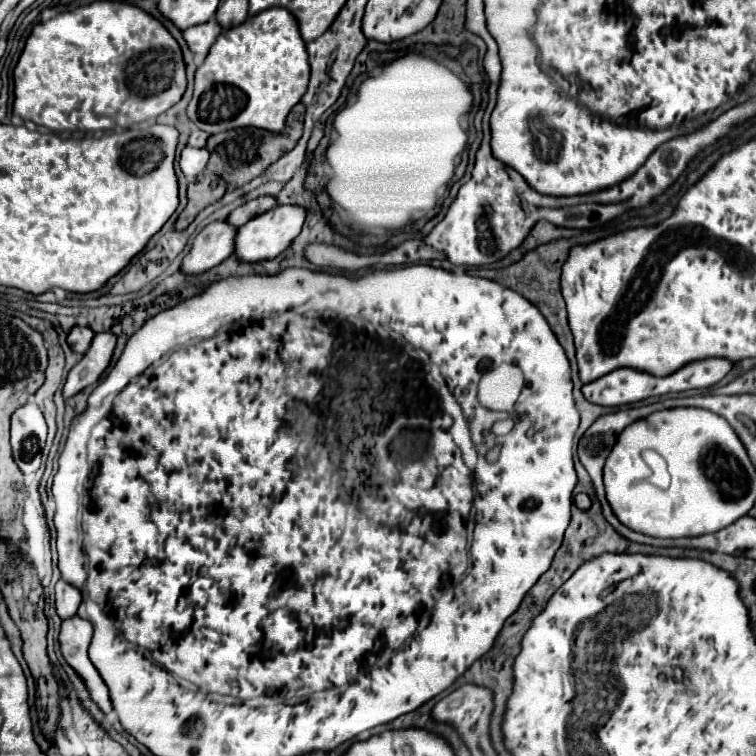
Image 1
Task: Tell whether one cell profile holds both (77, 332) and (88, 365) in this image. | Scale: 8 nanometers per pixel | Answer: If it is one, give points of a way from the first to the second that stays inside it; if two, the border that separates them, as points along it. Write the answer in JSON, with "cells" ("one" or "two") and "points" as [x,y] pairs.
{"cells":"two","points":[[80,355],[86,354],[86,351],[88,351],[90,345],[92,344],[92,339],[95,337],[95,333]]}

